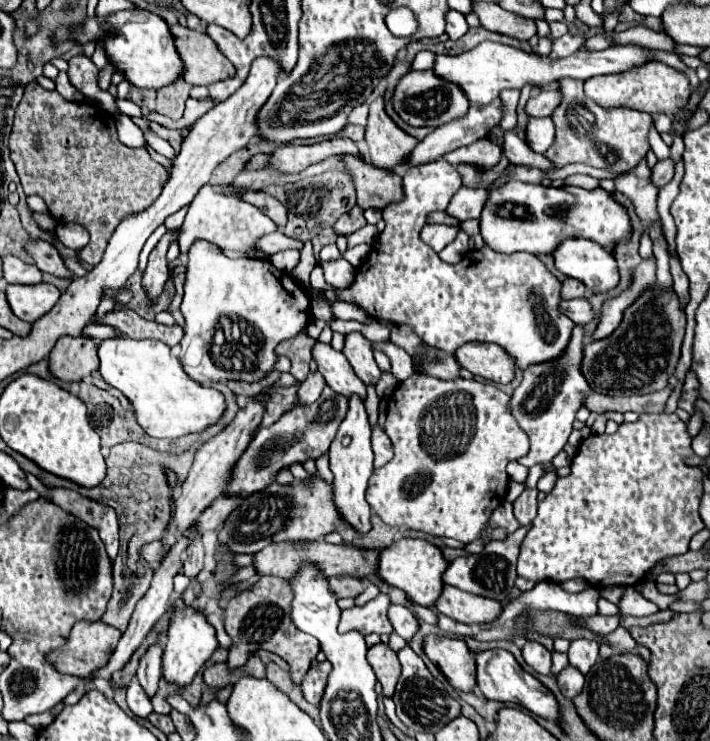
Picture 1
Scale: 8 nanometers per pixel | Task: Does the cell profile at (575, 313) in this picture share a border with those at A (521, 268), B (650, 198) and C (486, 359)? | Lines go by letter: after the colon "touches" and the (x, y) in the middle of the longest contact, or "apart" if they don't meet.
A: touches (564, 314)
B: apart
C: apart

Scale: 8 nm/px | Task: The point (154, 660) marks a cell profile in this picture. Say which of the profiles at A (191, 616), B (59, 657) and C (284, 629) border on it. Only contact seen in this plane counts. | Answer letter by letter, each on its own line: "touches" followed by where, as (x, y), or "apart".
A: touches (161, 657)
B: apart
C: apart

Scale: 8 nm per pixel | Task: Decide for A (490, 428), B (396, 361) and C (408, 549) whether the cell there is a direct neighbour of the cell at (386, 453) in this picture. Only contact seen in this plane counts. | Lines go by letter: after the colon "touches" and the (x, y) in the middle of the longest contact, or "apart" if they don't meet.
A: touches (391, 445)
B: apart
C: apart

